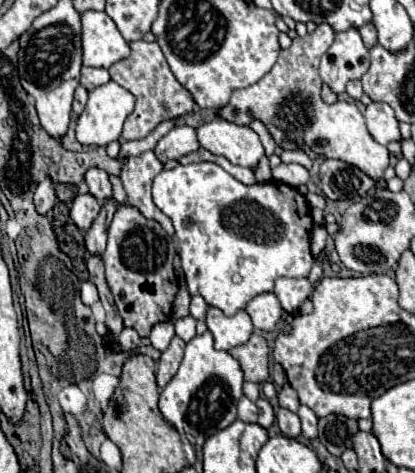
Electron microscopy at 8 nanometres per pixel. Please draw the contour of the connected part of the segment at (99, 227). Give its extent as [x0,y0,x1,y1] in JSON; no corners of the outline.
[84,198,118,254]

